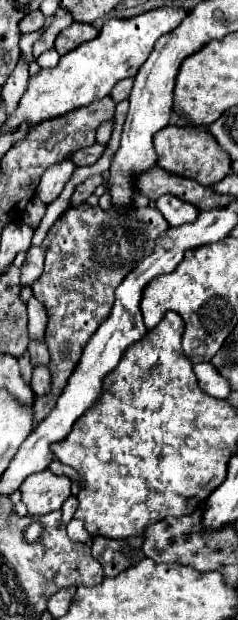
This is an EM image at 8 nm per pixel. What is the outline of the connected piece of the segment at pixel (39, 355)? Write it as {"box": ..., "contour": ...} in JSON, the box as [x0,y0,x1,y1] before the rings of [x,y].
{"box":[28,340,50,368],"contour":[[[32,340],[28,344],[28,352],[30,352],[30,364],[32,364],[32,368],[34,366],[46,366],[48,360],[50,360],[50,354],[46,350],[46,344],[42,344],[42,342],[34,342]]]}

